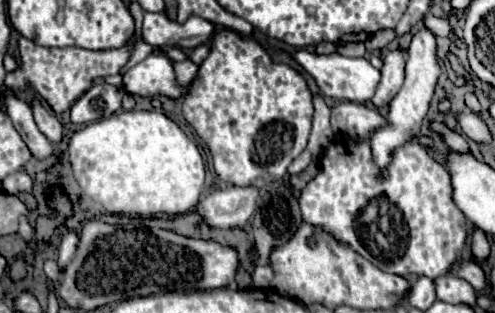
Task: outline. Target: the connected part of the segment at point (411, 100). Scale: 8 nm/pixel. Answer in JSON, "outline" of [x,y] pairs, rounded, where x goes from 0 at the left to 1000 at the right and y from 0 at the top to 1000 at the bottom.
{"outline":[[[861,83],[848,89],[832,115],[832,134],[828,134],[828,153],[824,153],[824,204],[820,204],[820,249],[816,249],[812,288],[796,307],[796,319],[784,339],[780,371],[784,371],[788,396],[780,409],[760,409],[752,441],[747,441],[752,447],[752,479],[756,479],[756,511],[760,511],[764,537],[772,537],[772,543],[788,518],[788,486],[800,466],[832,454],[840,441],[840,428],[848,422],[853,383],[857,383],[857,371],[865,358],[865,339],[869,339],[869,319],[877,307],[881,262],[885,262],[885,249],[893,236],[881,160],[885,160],[881,153],[881,109],[873,96],[865,96]]]}

